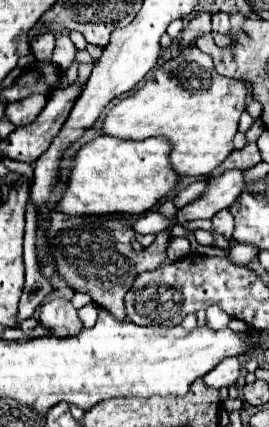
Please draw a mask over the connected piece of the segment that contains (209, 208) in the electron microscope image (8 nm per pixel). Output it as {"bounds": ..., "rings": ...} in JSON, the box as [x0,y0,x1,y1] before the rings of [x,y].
{"bounds":[177,170,245,225],"rings":[[[229,170],[219,178],[208,180],[207,192],[203,192],[203,196],[197,198],[193,204],[179,210],[177,224],[183,225],[185,222],[211,219],[221,208],[229,208],[239,198],[241,188],[245,186],[243,178],[245,178],[243,170]]]}

